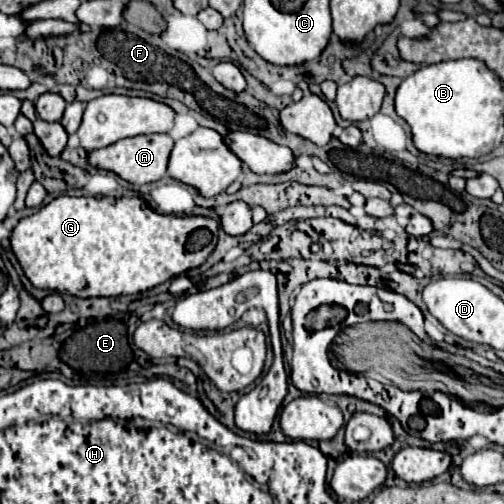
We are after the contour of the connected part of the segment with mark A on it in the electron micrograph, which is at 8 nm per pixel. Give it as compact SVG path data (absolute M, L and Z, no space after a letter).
M149 133L149 135L139 135L139 137L127 137L127 139L121 139L113 145L109 145L109 147L89 151L87 163L95 169L113 171L115 175L119 175L127 183L141 185L141 183L151 183L151 181L159 181L161 177L165 177L167 159L169 159L171 149L173 149L173 139L169 135Z

